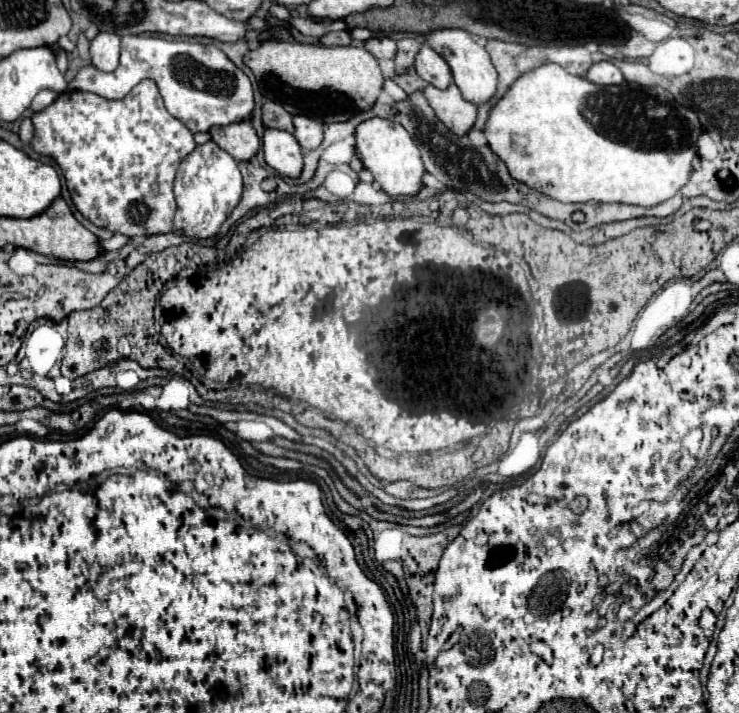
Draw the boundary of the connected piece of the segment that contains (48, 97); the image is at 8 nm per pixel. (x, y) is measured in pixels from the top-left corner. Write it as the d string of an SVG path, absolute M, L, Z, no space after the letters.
M44 89L40 91L36 95L36 97L34 97L30 108L32 109L33 112L41 111L48 107L49 105L51 105L55 101L57 96L58 95L56 92L49 89Z

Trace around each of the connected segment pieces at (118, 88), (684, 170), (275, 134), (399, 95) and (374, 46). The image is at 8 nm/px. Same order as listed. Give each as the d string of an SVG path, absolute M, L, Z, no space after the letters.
M124 35L120 65L112 73L82 67L76 79L68 85L76 91L90 91L108 99L126 97L142 79L154 79L166 109L180 119L192 133L204 133L212 127L224 127L252 119L254 91L250 79L216 47L194 41L170 41L162 37Z
M548 63L548 65L534 69L532 73L526 73L524 77L520 77L520 81L516 81L516 85L512 85L512 89L508 89L508 93L490 111L490 119L486 121L484 135L490 143L490 149L508 165L508 171L512 173L514 179L524 181L526 185L532 185L532 189L540 189L544 195L548 195L556 201L562 201L562 203L596 201L596 203L628 203L628 205L640 205L640 207L654 207L654 205L660 205L660 203L668 201L670 197L674 197L690 181L690 175L694 171L694 159L698 157L696 141L702 135L702 131L704 131L704 127L702 127L698 115L692 109L680 105L668 91L656 91L656 89L648 89L648 87L644 89L634 83L630 83L630 87L628 87L628 83L602 87L602 85L590 83L584 77L570 75L556 63Z
M266 129L264 159L272 169L276 169L284 177L298 179L302 175L302 169L304 169L302 147L298 145L292 133L278 131L278 129Z
M386 79L384 91L386 91L394 101L406 101L406 99L408 99L408 93L406 93L404 89L400 89L392 79Z
M382 37L382 39L370 39L364 43L364 47L376 57L376 59L394 59L396 57L396 41L390 37Z

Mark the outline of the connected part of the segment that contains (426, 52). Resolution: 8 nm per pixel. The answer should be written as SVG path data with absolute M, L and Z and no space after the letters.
M422 43L420 53L416 55L416 63L414 63L416 73L426 79L430 85L438 87L438 89L448 89L448 85L452 83L452 71L450 65L442 59L442 55L438 55L430 45Z

